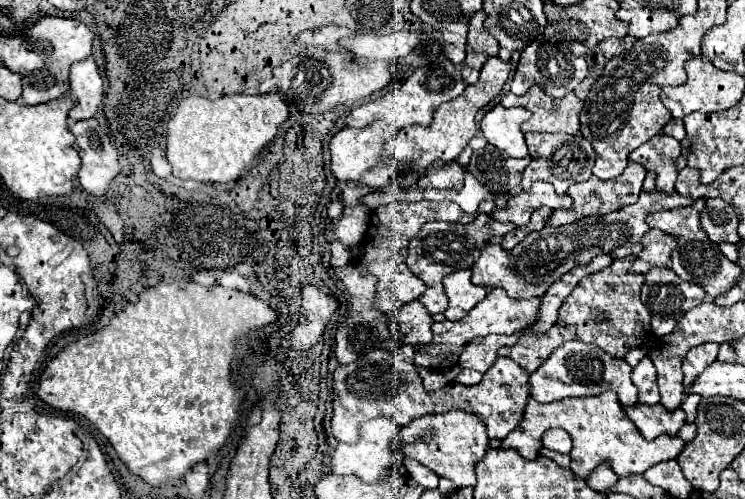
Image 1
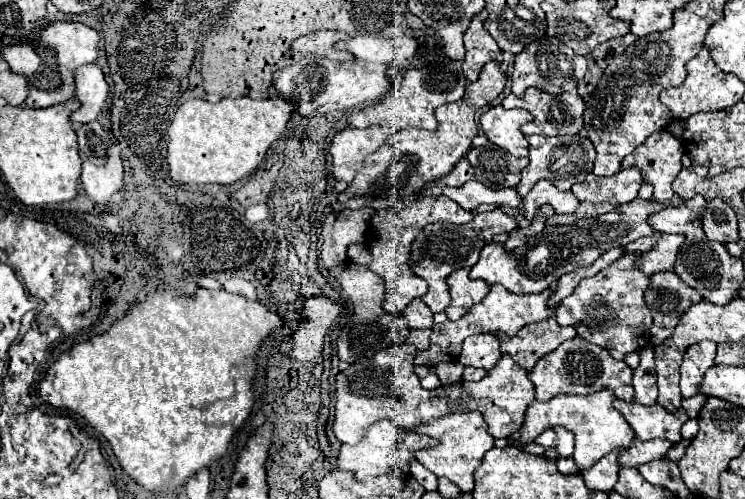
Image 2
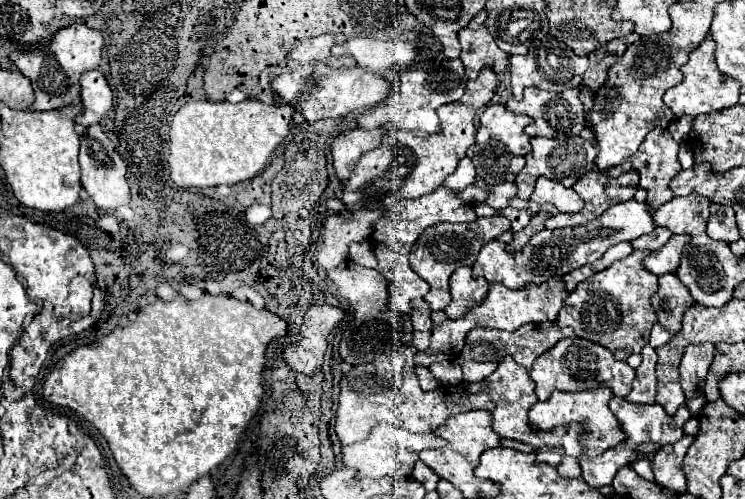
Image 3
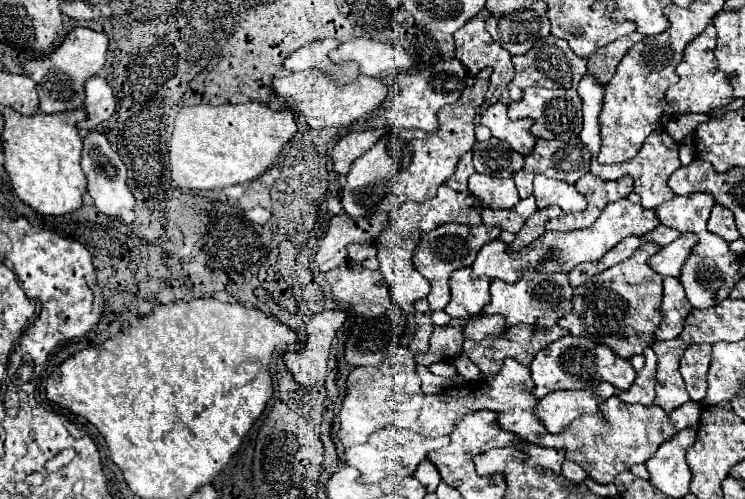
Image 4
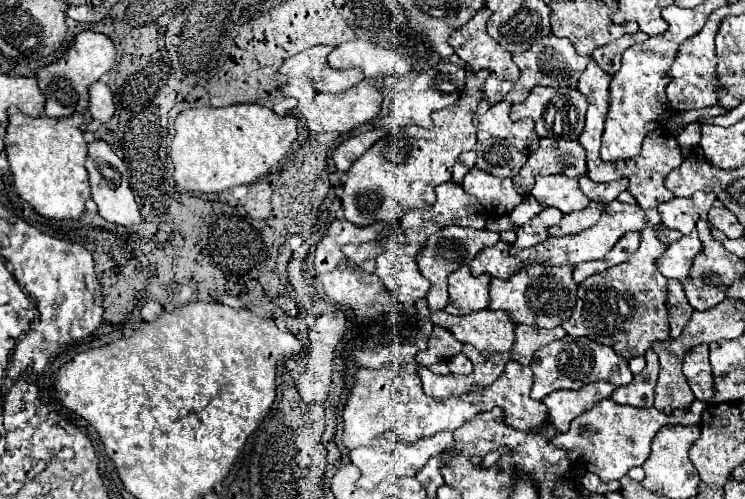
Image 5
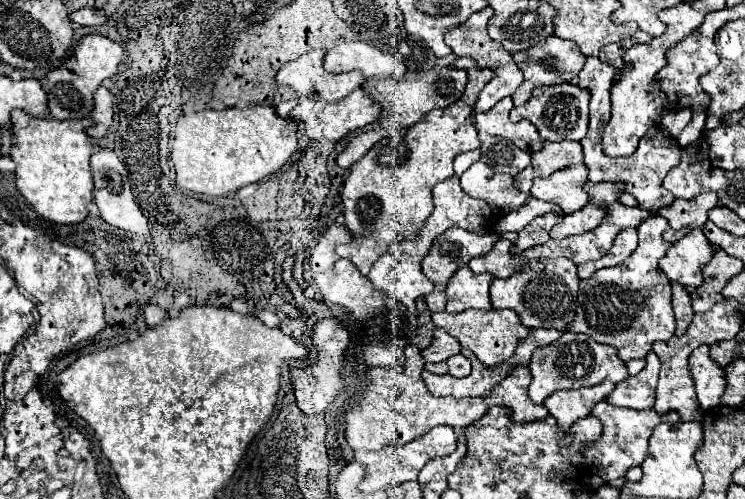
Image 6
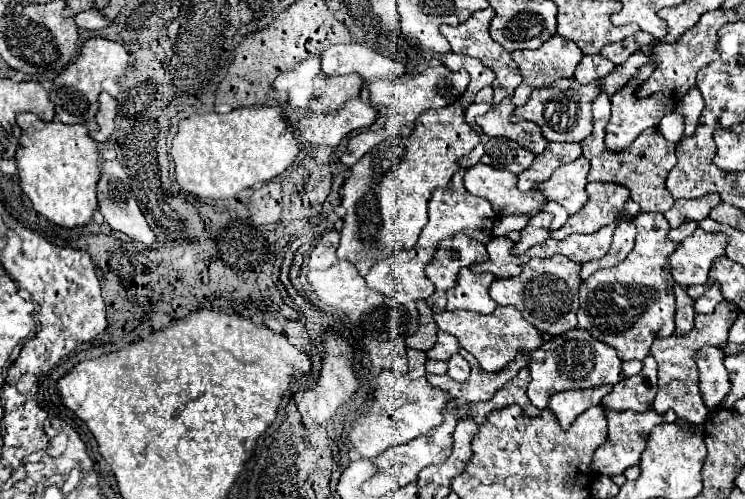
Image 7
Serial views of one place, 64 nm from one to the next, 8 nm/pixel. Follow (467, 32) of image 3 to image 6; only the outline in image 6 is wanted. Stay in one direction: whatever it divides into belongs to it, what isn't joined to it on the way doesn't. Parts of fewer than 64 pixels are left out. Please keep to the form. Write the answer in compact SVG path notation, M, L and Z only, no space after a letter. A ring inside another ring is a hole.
M486 6L484 10L474 12L464 24L460 24L460 26L456 26L456 28L452 28L452 30L446 32L446 44L452 48L452 52L456 56L470 56L470 58L474 58L478 62L480 68L490 68L490 70L496 72L494 80L490 80L484 86L484 90L480 92L480 98L478 98L474 106L474 112L472 112L473 115L478 114L478 112L486 112L498 100L502 100L506 96L512 96L514 90L522 84L522 72L520 72L520 68L516 68L516 62L512 60L512 54L510 52L504 52L504 48L500 48L500 44L496 44L488 36L488 32L486 32L486 24L488 24L488 20L492 16L494 16L494 10L490 6Z

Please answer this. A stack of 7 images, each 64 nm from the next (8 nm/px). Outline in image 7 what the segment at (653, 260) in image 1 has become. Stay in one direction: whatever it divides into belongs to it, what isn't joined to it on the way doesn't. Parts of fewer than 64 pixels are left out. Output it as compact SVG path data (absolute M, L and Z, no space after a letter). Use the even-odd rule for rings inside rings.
M702 228L680 242L676 252L670 256L670 272L676 284L704 284L712 260L726 254L726 244L728 236L724 232L706 232Z

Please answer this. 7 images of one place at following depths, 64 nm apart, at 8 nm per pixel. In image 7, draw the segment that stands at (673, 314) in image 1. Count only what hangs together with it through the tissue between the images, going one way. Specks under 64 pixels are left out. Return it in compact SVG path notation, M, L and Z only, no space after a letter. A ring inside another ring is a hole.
M676 284L676 336L684 336L690 332L694 324L694 300Z

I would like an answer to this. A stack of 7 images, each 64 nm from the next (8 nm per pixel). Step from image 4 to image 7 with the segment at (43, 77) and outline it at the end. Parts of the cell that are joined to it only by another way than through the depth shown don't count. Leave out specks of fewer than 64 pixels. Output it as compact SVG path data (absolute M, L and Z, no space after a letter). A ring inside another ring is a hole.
M90 38L84 46L80 56L64 68L64 72L54 80L54 90L50 92L50 100L54 102L54 110L60 122L64 124L86 124L96 118L100 102L98 96L102 94L102 82L106 78L122 78L128 66L128 50L112 40L106 38Z

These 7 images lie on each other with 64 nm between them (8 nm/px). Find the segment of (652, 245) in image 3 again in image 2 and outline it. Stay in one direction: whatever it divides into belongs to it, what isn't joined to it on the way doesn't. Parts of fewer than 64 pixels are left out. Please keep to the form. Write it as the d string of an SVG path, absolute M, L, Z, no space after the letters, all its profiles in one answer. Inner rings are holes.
M654 232L654 234L650 234L650 236L646 236L646 238L638 238L636 242L632 242L632 244L628 244L628 246L624 246L628 252L648 252L648 250L652 250L656 244L658 244L658 240L662 238L662 232Z

